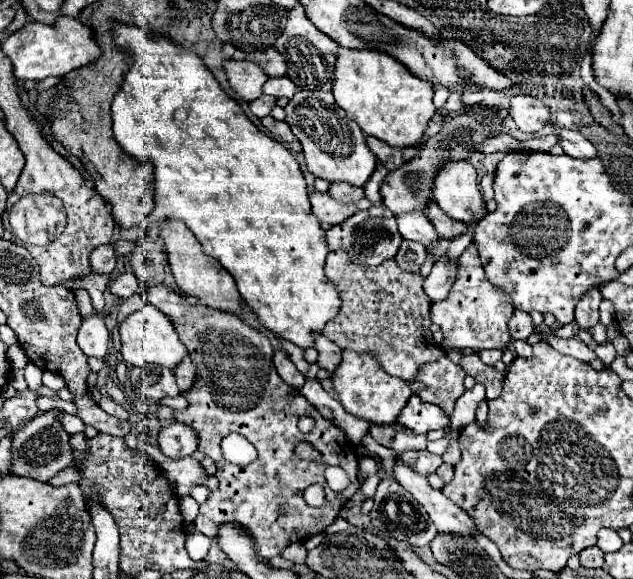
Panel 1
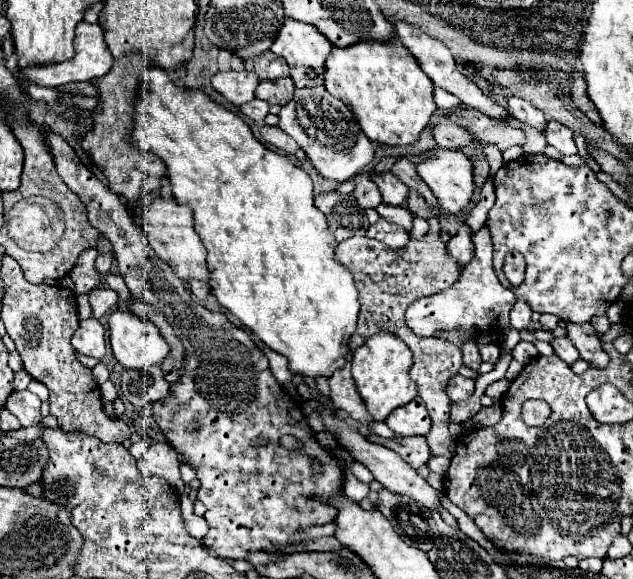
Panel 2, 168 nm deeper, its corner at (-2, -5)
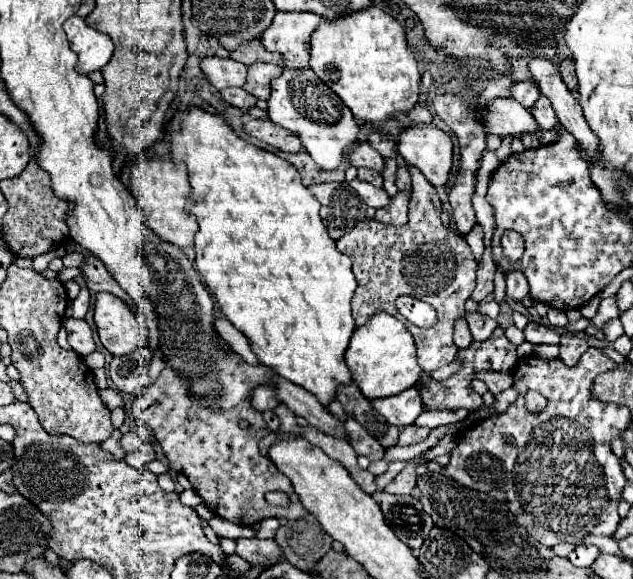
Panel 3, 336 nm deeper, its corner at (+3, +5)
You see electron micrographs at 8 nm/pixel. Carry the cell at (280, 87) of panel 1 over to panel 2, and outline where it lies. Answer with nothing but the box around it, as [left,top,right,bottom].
[256,78,294,104]

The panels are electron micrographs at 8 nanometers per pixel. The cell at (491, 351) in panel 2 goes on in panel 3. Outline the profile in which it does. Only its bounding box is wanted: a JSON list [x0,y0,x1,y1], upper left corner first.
[465,312,497,342]

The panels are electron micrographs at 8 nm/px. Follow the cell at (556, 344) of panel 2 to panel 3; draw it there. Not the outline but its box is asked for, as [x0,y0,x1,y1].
[523,322,559,344]

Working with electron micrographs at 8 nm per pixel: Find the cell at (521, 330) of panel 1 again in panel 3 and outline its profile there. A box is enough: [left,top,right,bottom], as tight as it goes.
[507,270,529,300]

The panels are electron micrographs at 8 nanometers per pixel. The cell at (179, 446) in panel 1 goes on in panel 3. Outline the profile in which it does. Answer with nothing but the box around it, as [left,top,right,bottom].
[125,444,155,470]

